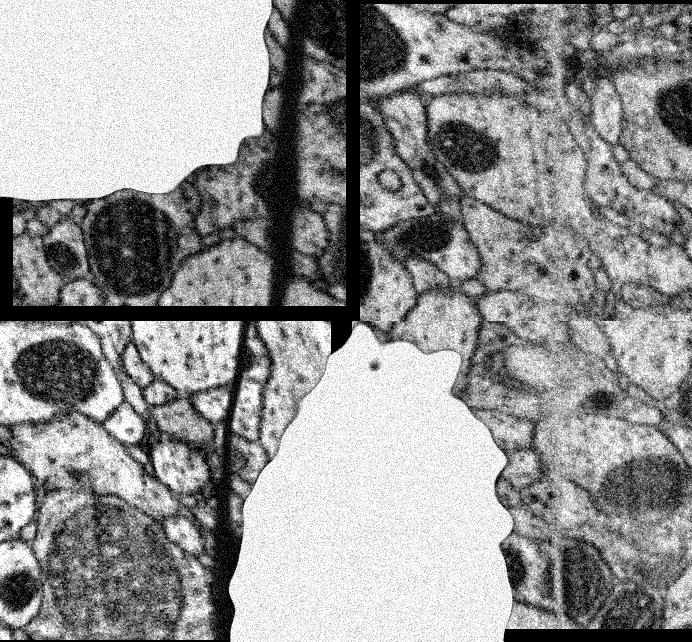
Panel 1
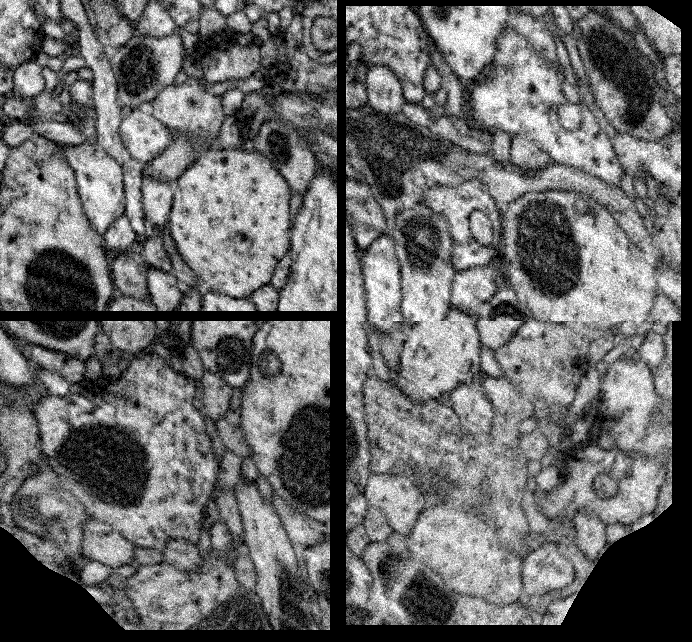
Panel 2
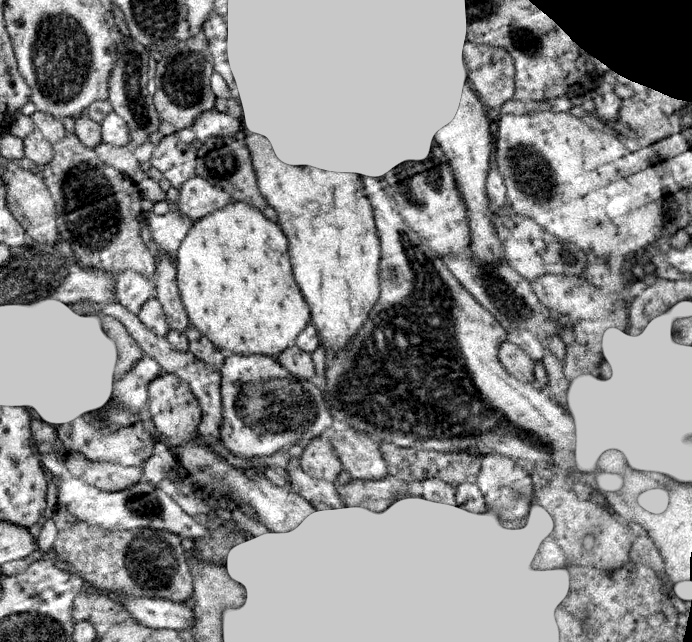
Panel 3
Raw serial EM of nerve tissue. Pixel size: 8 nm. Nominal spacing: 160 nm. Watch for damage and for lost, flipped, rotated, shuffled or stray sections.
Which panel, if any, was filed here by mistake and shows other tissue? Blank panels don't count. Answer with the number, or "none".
none

